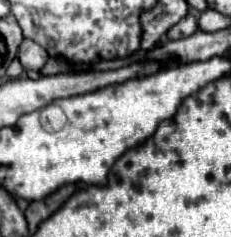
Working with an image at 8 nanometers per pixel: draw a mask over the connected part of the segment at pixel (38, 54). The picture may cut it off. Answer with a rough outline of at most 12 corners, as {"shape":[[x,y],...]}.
{"shape":[[25,38],[17,58],[25,70],[41,70],[49,56]]}

